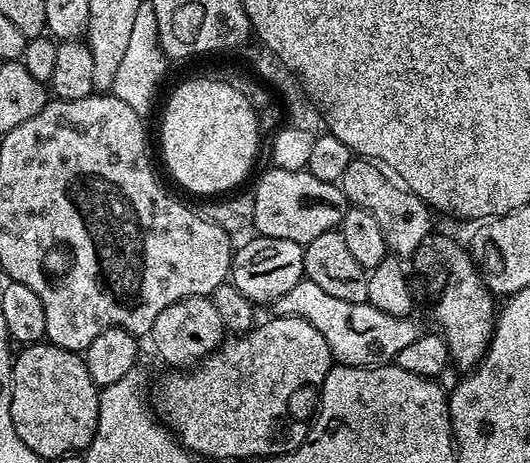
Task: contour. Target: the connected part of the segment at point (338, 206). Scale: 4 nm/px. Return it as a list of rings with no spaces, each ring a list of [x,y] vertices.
[[[273,166],[252,188],[255,198],[255,220],[253,231],[268,238],[288,238],[305,246],[312,238],[325,232],[335,231],[341,225],[342,215],[347,210],[348,201],[338,184],[320,182],[312,178],[308,171],[293,172]]]

